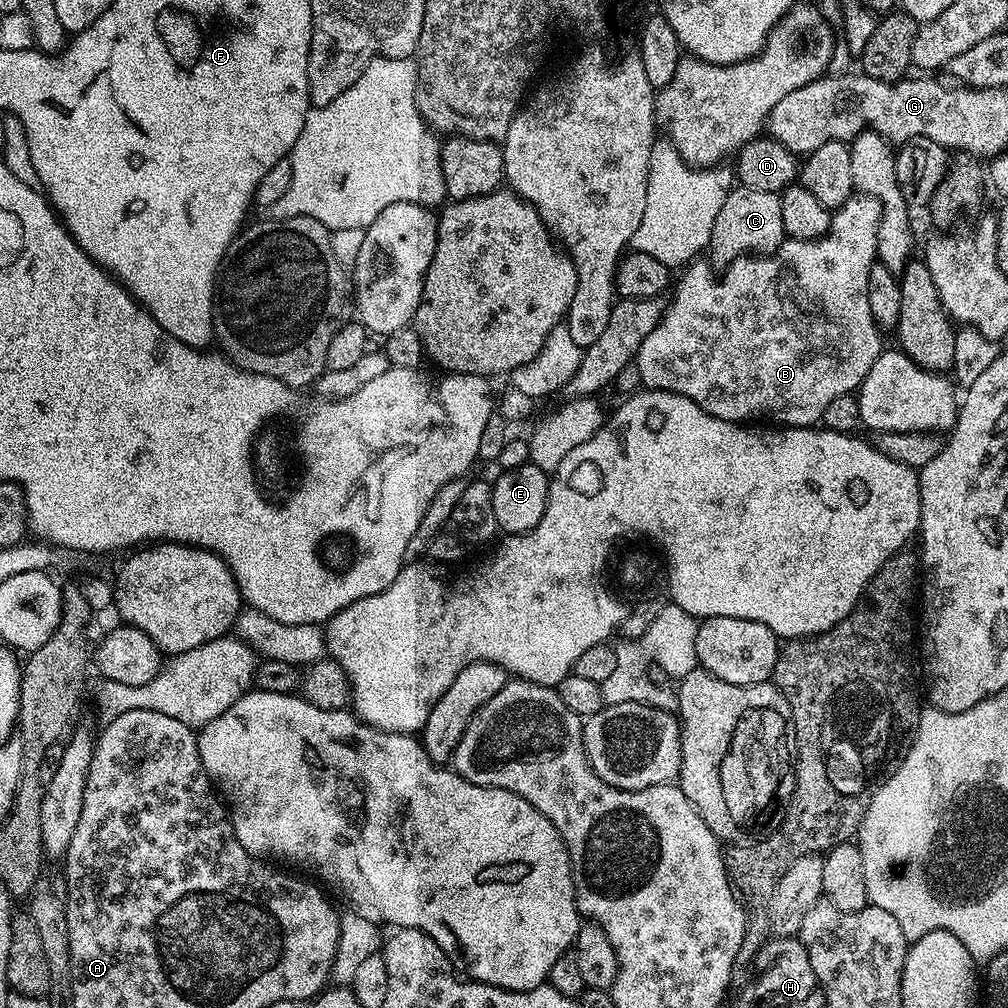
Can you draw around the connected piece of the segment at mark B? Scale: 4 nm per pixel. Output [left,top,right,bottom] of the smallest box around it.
[634,194,882,428]

